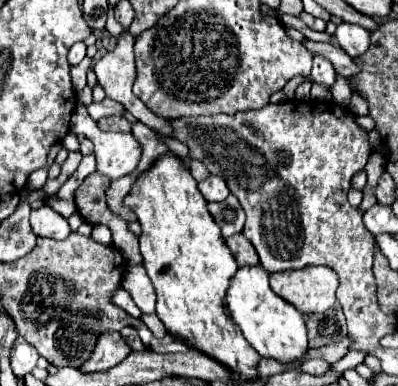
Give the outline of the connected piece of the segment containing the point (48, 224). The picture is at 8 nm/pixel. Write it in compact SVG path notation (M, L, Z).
M50 206L32 210L30 224L36 236L46 236L52 240L64 240L72 232L68 226L68 220L62 218L58 212L54 212Z

